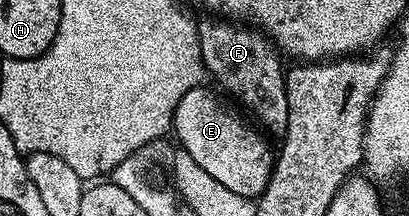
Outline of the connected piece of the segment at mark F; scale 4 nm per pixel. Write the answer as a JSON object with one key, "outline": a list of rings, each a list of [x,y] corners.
{"outline":[[[228,19],[200,21],[200,50],[209,78],[213,77],[232,97],[237,97],[262,124],[269,134],[282,135],[288,126],[285,66],[280,66],[281,54],[259,28]]]}

